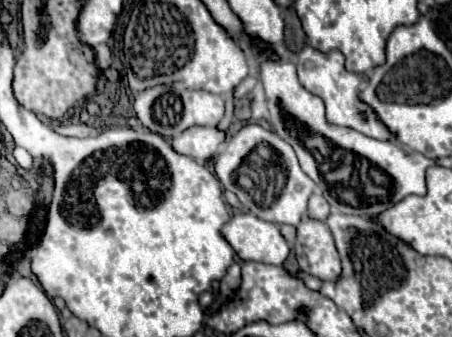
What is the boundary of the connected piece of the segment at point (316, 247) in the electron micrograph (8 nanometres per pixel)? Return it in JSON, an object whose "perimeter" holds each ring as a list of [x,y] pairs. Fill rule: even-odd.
{"perimeter":[[[310,215],[302,217],[296,227],[294,253],[304,273],[316,275],[322,281],[330,281],[340,275],[340,257],[324,221],[316,221]]]}

